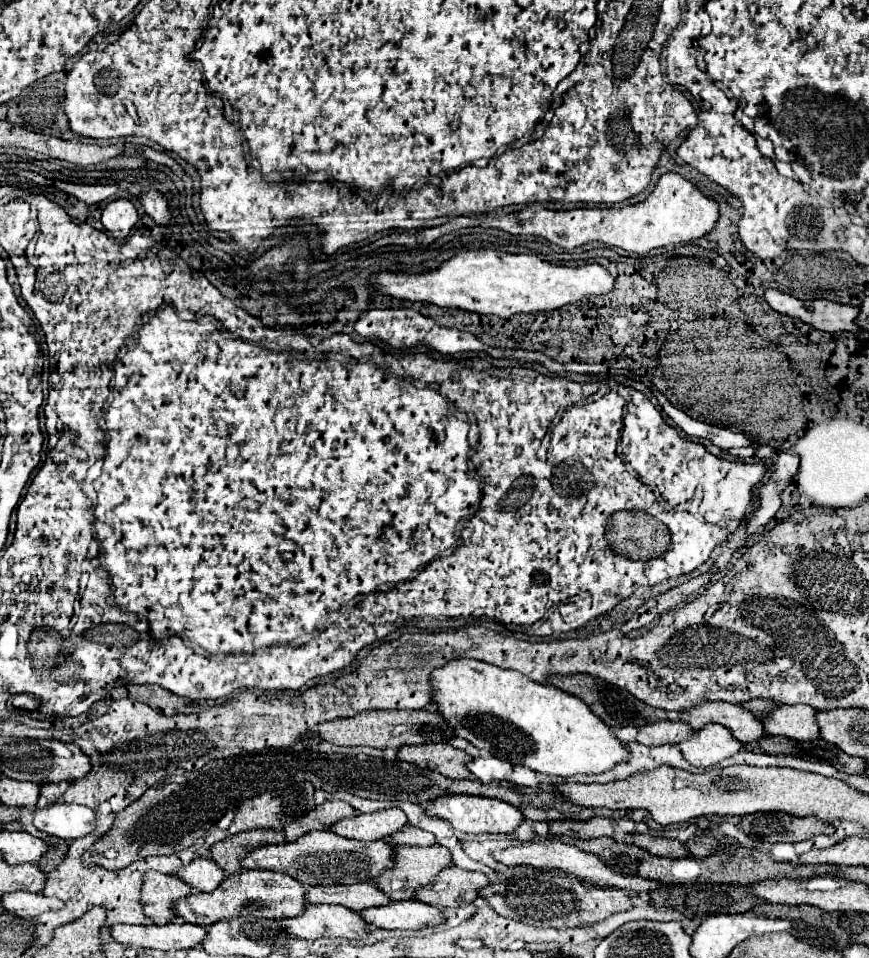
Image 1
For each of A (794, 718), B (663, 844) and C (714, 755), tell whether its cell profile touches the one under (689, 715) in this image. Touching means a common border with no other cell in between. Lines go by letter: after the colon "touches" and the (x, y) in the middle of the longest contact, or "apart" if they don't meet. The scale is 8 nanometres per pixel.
A: touches (762, 728)
B: apart
C: touches (723, 726)

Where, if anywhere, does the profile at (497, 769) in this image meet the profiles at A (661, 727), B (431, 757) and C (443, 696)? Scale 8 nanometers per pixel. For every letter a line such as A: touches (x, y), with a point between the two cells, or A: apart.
A: apart
B: touches (467, 769)
C: touches (499, 757)

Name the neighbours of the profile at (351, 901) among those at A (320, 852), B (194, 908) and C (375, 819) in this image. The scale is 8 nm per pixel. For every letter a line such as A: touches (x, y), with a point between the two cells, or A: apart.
A: touches (337, 883)
B: touches (304, 894)
C: apart

